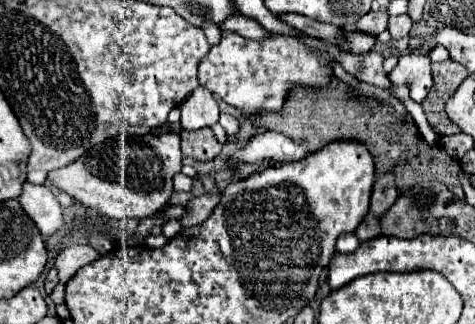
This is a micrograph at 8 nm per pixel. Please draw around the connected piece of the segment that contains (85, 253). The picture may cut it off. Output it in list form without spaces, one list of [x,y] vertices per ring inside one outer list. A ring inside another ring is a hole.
[[[87,244],[83,246],[69,246],[65,248],[57,260],[55,260],[55,268],[57,268],[57,274],[59,274],[59,282],[67,282],[81,266],[85,264],[91,264],[93,260],[99,258],[99,252]]]

